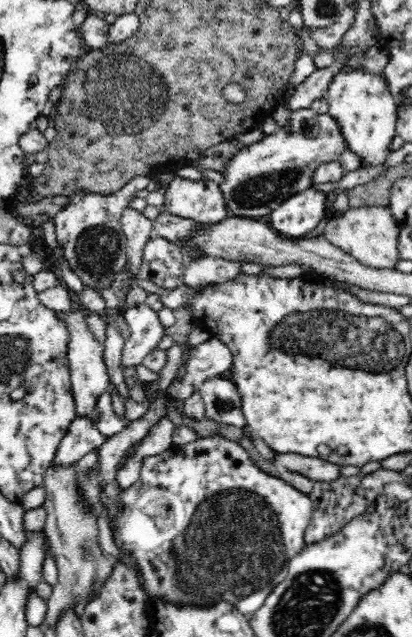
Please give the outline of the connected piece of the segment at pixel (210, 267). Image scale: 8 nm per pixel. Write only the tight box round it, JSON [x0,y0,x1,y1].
[183,256,242,288]

